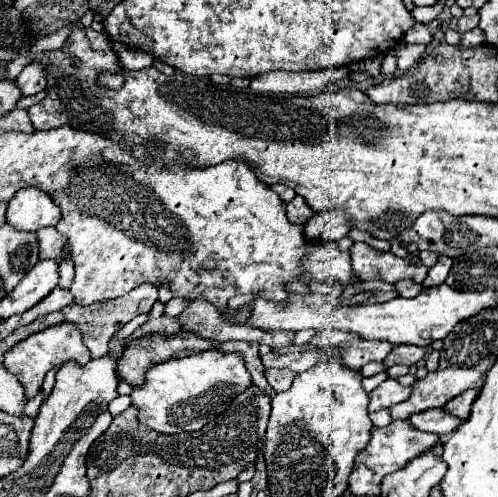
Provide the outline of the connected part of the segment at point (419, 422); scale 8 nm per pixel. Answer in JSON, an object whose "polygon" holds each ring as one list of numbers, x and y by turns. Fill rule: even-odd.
{"polygon":[[438,408,424,410,422,414,412,414,408,420,416,430,432,432,432,434,438,434,438,436,450,434,452,430,456,430,464,422,464,420,460,420,460,418,452,416,452,414,446,414,446,412,438,410]]}

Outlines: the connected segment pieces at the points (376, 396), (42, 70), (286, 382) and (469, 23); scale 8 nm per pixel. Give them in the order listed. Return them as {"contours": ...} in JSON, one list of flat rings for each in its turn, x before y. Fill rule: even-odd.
{"contours":[[[388,378,376,390,370,392,370,412,390,408,398,402,404,402,410,396,412,386,402,386,398,380]],[[32,62,18,74,18,86,24,96,46,88,46,66,50,66,50,62]],[[278,368,266,370,266,380,268,380,268,384,274,388,274,392,280,392,280,390,290,388,294,376,296,376,296,372,286,370,286,368,284,368,284,370,278,370]],[[474,14,474,16,462,16,462,18,452,18,448,28,464,34,468,30,474,30,476,26,478,26,478,14]]]}

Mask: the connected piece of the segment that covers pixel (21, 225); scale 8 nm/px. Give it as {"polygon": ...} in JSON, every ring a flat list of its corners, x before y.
{"polygon":[[22,188,8,202,6,222,16,230,36,232,40,228,56,226,58,220,60,220,60,208,42,190]]}

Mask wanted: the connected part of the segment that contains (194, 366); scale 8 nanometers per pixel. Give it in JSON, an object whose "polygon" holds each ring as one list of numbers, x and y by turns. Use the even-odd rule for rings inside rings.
{"polygon":[[206,350,152,366,146,374,146,384,134,388,130,398,138,408,138,420,142,424,162,434,178,434,200,430,206,422,226,410,226,406,250,384,252,376,242,354]]}

